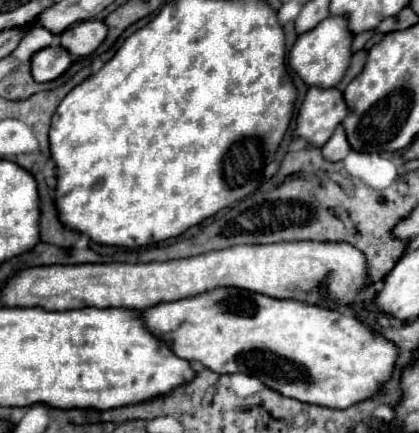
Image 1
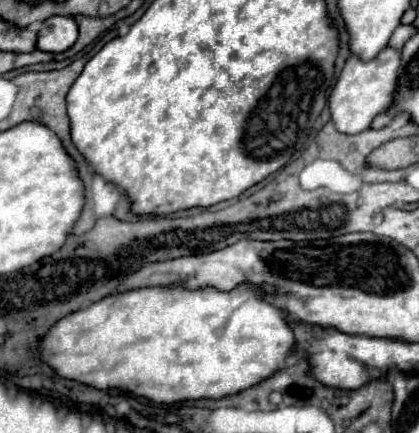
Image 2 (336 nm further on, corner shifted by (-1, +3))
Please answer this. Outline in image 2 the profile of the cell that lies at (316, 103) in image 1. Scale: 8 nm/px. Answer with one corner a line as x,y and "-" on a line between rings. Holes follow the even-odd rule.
386,47
372,61
362,61
356,55
352,55
346,61
346,65
344,65
344,69
342,69
332,93
330,93
330,99
328,99
332,121
334,121
334,125
340,133
350,133
350,135
352,133
362,133
362,131
370,129
372,119
376,115
386,113
392,107
394,91
398,87
400,55
402,55
400,49

